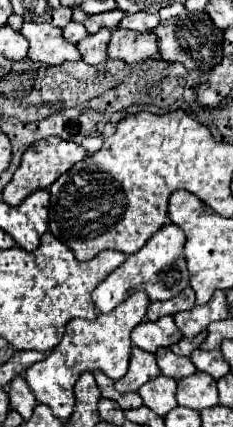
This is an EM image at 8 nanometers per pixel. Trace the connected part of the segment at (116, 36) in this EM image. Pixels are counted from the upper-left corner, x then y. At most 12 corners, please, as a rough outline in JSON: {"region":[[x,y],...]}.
{"region":[[117,30],[109,58],[127,64],[153,58],[159,40],[153,32]]}

